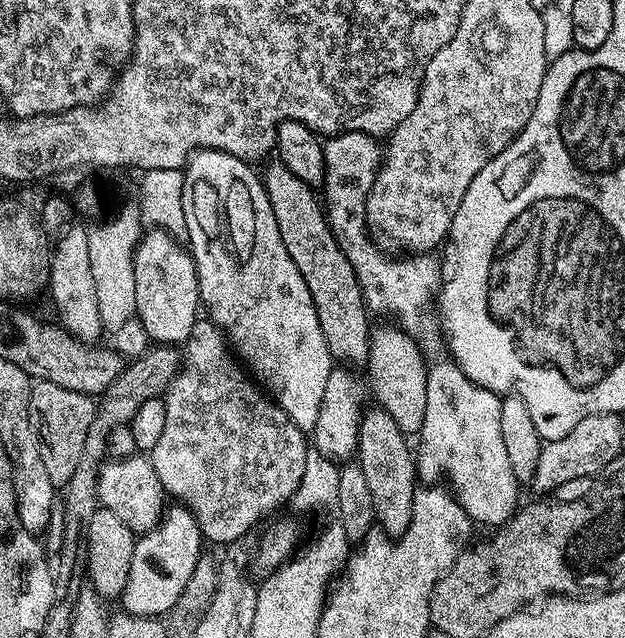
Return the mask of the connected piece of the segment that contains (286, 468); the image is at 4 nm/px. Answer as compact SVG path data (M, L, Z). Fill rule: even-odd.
M200 318L196 320L193 330L181 345L179 372L173 378L173 382L167 387L165 393L165 431L162 432L157 446L151 448L149 459L153 470L157 470L157 478L161 482L164 493L167 493L170 497L171 495L177 496L181 499L178 501L189 502L190 510L195 515L195 521L198 522L199 528L203 532L204 541L211 543L212 540L215 544L226 546L233 543L234 540L242 540L248 535L246 532L262 516L267 515L278 504L290 501L298 488L298 483L301 482L308 447L309 440L304 432L293 423L289 418L289 414L285 414L285 410L281 410L281 406L275 403L270 395L265 394L264 389L248 375L244 365L233 355L232 349L229 347L229 341L224 336L223 331L217 325L212 324L210 319Z

